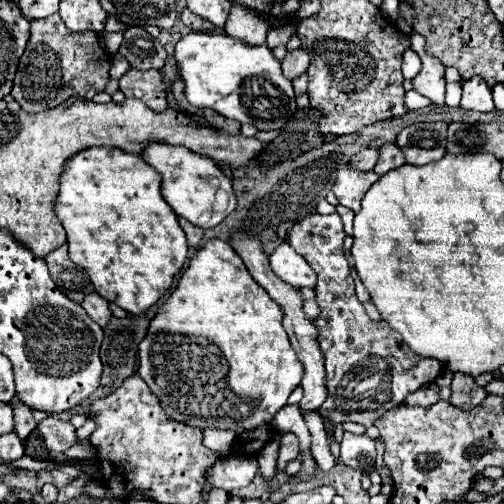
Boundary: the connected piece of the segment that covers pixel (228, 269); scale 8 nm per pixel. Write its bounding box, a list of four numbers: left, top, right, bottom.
[138,239,304,433]

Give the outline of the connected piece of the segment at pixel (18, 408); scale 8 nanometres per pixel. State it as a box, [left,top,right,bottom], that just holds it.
[10,397,36,441]

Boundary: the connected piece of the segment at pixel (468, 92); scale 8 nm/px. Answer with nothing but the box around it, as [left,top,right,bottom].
[460,75,494,113]

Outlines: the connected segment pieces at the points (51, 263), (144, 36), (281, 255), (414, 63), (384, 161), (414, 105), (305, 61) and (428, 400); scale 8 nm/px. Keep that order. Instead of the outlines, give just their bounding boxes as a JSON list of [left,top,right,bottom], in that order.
[[46,245,94,303],[120,27,166,69],[270,243,316,287],[402,49,420,81],[374,145,406,175],[406,91,430,109],[282,49,310,79],[404,383,438,407]]

